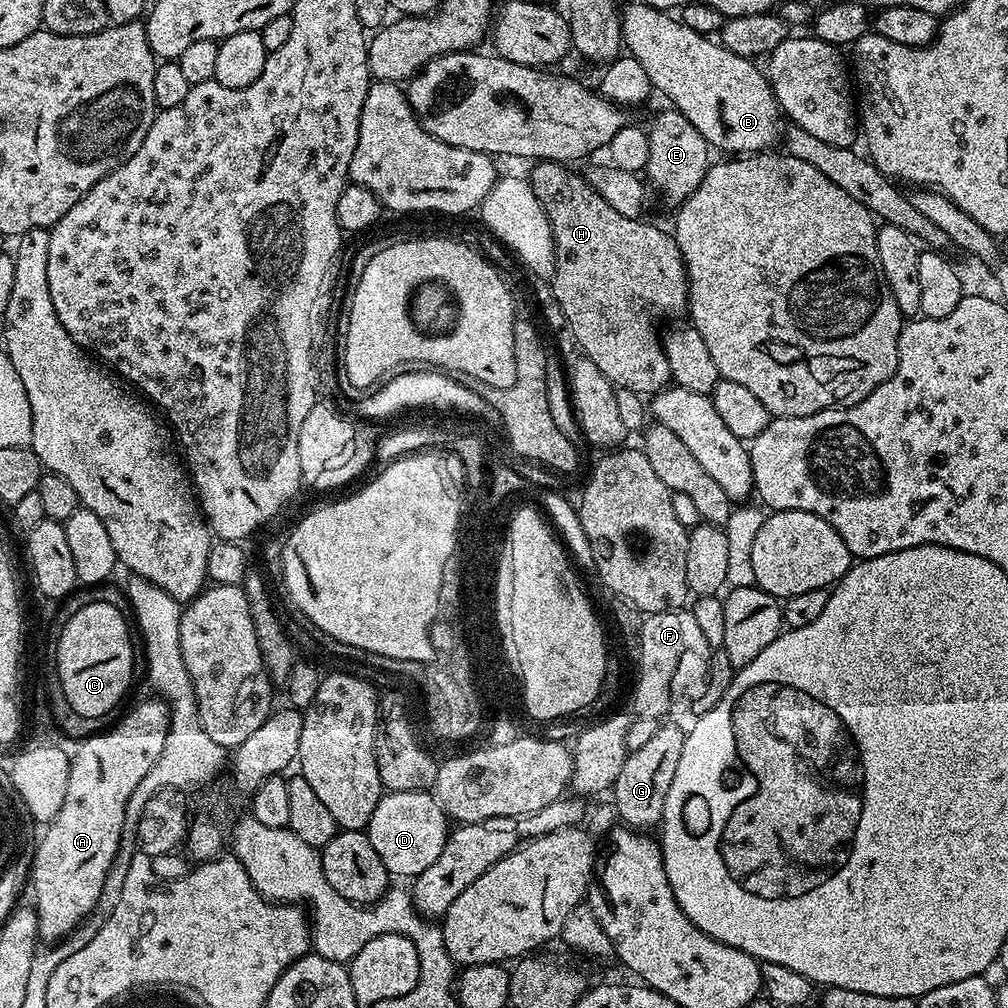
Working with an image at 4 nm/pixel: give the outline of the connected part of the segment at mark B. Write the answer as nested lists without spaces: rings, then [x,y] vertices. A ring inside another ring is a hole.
[[[642,2],[623,5],[620,14],[620,34],[622,44],[630,55],[640,63],[644,71],[645,81],[653,89],[656,88],[668,99],[667,103],[681,112],[690,122],[694,122],[694,130],[706,138],[713,149],[721,148],[724,154],[751,154],[771,149],[772,144],[782,136],[782,113],[772,93],[772,83],[767,75],[760,72],[759,63],[749,57],[739,56],[725,48],[715,39],[690,30],[675,15],[659,12],[657,8],[646,6]]]

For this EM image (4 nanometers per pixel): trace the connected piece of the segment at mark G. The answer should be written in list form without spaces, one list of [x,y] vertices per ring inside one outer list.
[[[665,723],[638,750],[629,752],[624,759],[622,774],[614,781],[610,797],[616,803],[616,812],[623,823],[633,830],[652,830],[664,818],[666,794],[670,794],[670,782],[674,782],[674,770],[678,770],[678,758],[682,758],[685,733],[672,724]]]

